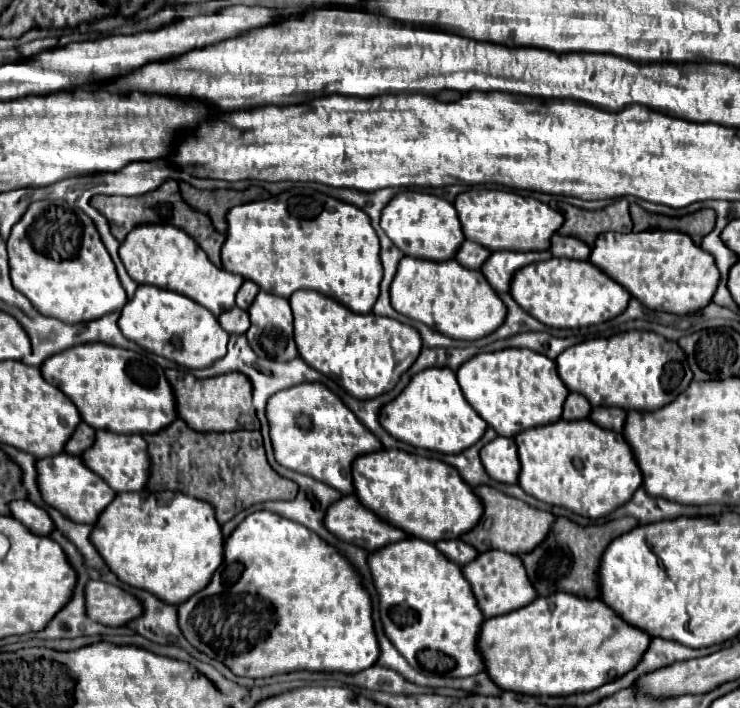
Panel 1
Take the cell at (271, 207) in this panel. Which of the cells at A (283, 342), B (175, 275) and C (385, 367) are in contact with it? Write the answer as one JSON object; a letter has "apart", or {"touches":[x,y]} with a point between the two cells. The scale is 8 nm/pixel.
{"A":{"touches":[273,293]},"B":{"touches":[232,273]},"C":{"touches":[332,299]}}

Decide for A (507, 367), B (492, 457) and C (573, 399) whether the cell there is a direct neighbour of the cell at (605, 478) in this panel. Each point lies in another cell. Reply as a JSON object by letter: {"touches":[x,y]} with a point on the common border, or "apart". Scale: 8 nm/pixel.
{"A":{"touches":[537,427]},"B":{"touches":[517,459]},"C":{"touches":[573,420]}}

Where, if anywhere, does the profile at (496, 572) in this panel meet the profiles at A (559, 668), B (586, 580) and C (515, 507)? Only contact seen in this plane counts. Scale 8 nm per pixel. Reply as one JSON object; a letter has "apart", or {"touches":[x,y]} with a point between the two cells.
{"A":{"touches":[512,610]},"B":{"touches":[528,576]},"C":{"touches":[501,550]}}

